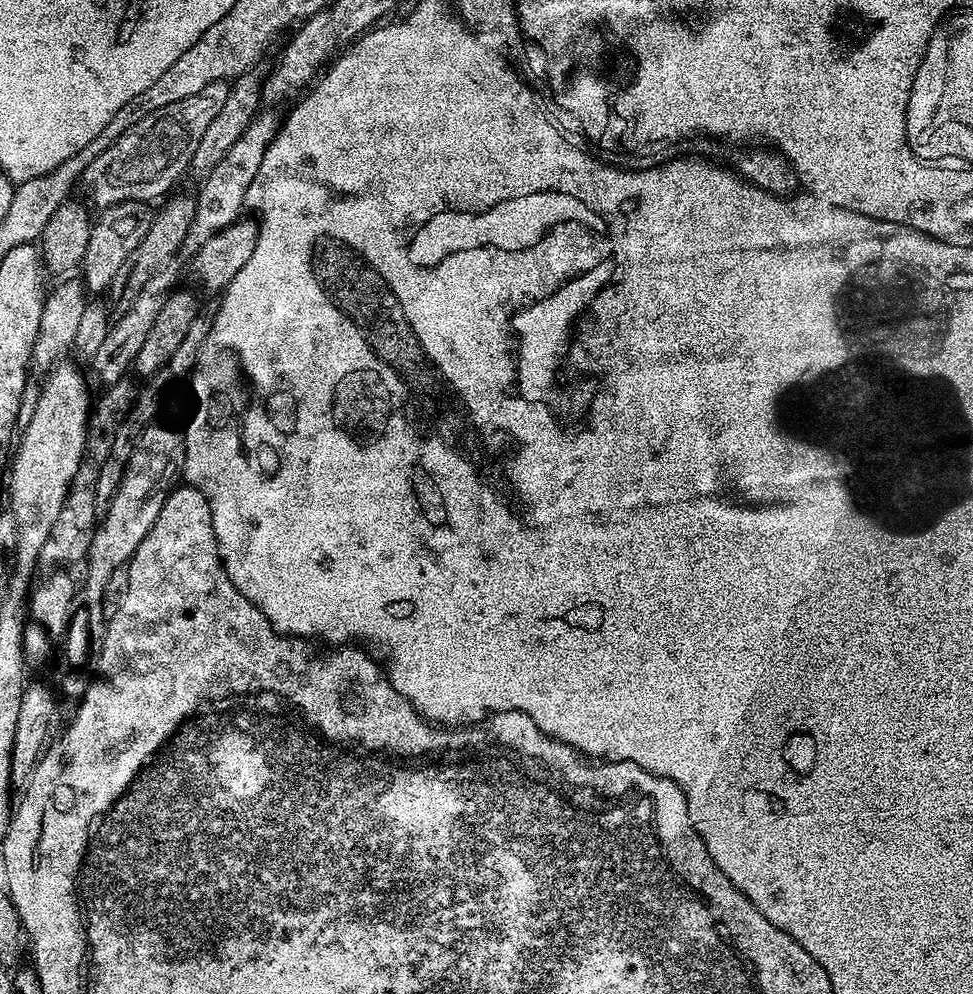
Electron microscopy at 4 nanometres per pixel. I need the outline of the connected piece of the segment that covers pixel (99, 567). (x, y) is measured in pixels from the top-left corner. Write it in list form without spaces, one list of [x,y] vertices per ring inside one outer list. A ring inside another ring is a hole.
[[[160,423],[149,424],[142,438],[138,438],[130,454],[130,462],[126,462],[126,474],[122,474],[122,482],[92,535],[92,546],[86,557],[88,569],[84,572],[84,584],[82,580],[72,616],[68,619],[68,632],[62,641],[64,660],[71,670],[90,670],[95,673],[99,669],[108,629],[106,612],[104,616],[104,591],[107,590],[112,575],[127,565],[138,546],[142,546],[142,538],[150,534],[168,493],[181,475],[184,466],[183,431],[179,427],[171,428],[168,424]]]

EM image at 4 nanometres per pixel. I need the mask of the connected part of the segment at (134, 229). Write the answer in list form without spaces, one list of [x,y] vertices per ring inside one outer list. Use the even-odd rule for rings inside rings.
[[[127,200],[103,209],[92,222],[90,242],[86,242],[86,254],[82,265],[82,283],[89,293],[107,293],[114,282],[114,274],[122,267],[122,262],[130,258],[130,253],[138,247],[138,242],[146,238],[146,230],[150,230],[154,208],[151,203],[142,200]]]

